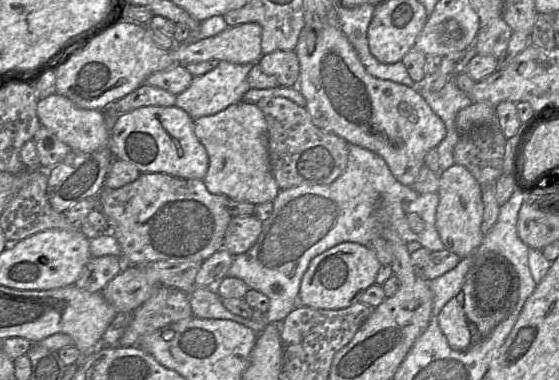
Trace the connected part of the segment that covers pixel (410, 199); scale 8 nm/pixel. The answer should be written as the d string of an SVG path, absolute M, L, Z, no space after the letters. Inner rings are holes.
M349 145L348 165L344 173L328 185L297 186L281 190L273 200L272 215L263 221L262 232L252 248L234 256L228 277L243 280L249 289L256 290L269 298L269 308L264 323L240 317L240 322L256 334L260 334L270 323L283 322L299 305L298 297L302 278L313 258L344 242L367 245L374 238L382 237L382 228L393 229L408 244L418 242L432 253L445 250L436 229L436 214L439 205L437 193L418 194L412 187L399 183L386 162L377 154L357 145ZM408 214L418 214L425 223L425 230L415 234L407 222Z

